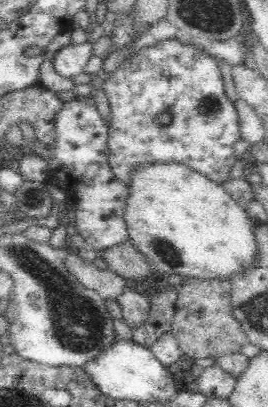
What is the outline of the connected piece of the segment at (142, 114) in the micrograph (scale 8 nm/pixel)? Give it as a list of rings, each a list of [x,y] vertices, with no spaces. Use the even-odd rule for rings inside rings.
[[[171,38],[128,53],[123,62],[106,75],[102,86],[111,107],[107,143],[109,165],[115,178],[126,184],[129,173],[143,161],[181,161],[219,184],[229,178],[229,171],[239,163],[234,149],[235,142],[241,138],[238,129],[239,114],[225,94],[219,64],[215,59]],[[163,110],[173,112],[175,120],[171,126],[157,126],[153,122],[153,118]]]

